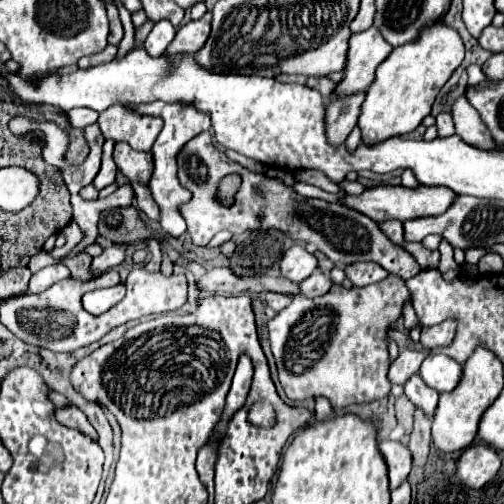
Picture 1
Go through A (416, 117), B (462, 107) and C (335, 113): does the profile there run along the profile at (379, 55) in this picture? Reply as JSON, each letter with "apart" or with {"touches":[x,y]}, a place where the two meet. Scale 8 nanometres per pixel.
{"A":{"touches":[376,68]},"B":"apart","C":{"touches":[347,95]}}

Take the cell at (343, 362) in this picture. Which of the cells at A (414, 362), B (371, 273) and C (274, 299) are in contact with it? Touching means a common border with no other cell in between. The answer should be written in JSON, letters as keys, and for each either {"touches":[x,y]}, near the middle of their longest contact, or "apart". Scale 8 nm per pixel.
{"A":{"touches":[387,373]},"B":{"touches":[373,283]},"C":{"touches":[287,305]}}

